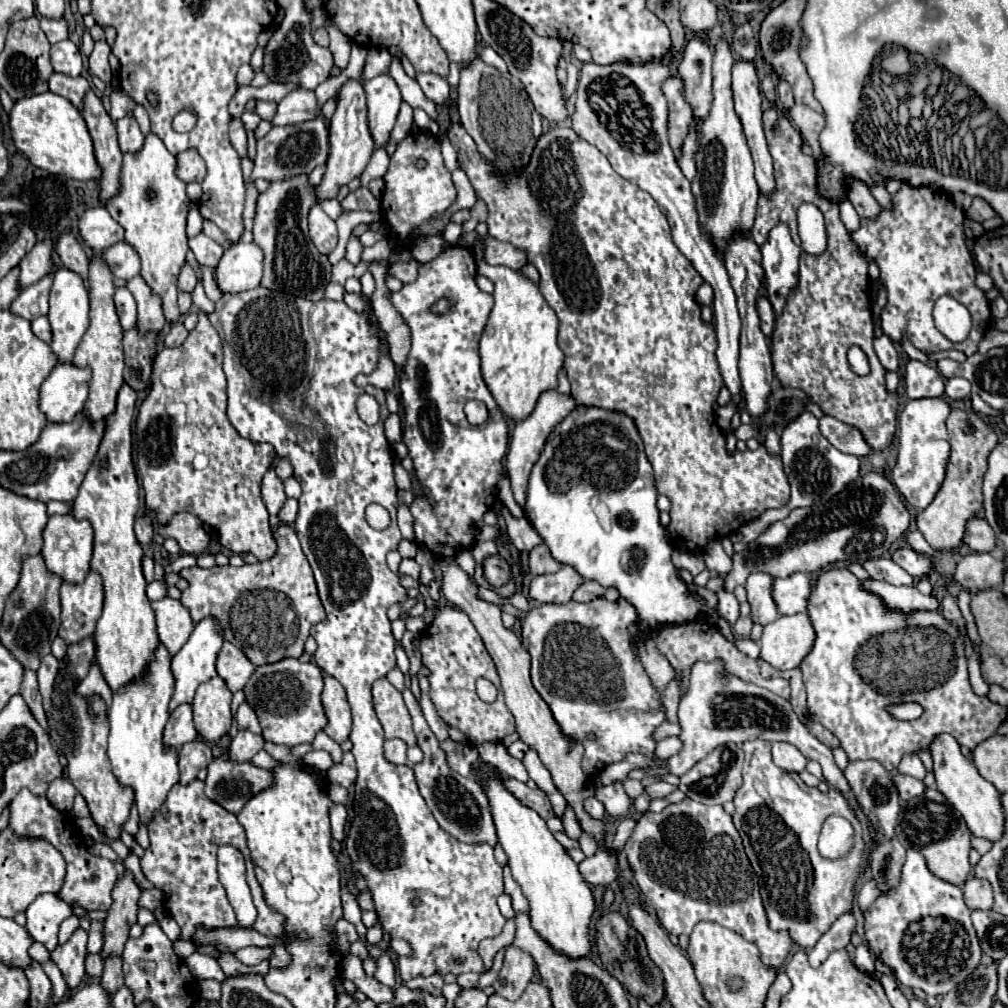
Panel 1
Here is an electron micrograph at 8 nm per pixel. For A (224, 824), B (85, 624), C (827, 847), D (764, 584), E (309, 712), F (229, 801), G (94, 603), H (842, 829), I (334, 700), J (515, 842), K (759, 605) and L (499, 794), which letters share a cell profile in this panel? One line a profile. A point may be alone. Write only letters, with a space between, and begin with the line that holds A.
A
B G
C H
D K
E
F
I
J L

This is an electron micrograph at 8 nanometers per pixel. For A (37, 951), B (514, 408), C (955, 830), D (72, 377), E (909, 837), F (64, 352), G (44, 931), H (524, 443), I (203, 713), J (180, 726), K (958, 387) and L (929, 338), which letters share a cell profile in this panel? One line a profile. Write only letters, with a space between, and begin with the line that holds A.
A
B
C E
D
F
G
H
I
J
K
L

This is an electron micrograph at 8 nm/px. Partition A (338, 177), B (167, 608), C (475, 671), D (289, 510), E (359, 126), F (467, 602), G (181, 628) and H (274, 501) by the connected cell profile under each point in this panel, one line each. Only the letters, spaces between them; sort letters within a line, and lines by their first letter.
A E
B G
C
D
F
H

